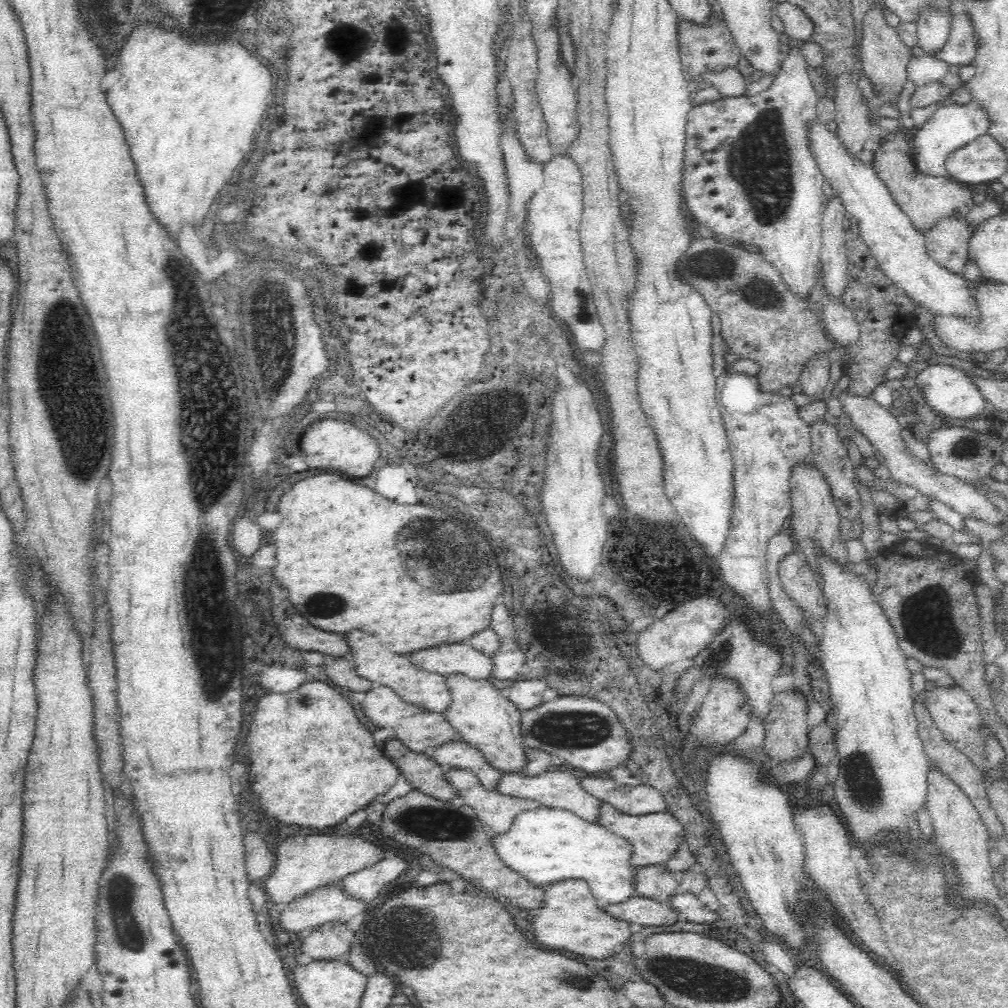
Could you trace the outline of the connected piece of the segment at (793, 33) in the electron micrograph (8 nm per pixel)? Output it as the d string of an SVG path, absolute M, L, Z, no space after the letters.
M789 2L777 3L774 13L784 25L784 32L794 42L811 41L814 37L814 19L802 8Z

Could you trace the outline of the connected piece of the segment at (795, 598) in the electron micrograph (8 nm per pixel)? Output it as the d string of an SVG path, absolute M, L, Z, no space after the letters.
M799 553L787 555L779 569L783 591L803 612L808 612L814 620L828 616L828 600L819 586L815 570Z

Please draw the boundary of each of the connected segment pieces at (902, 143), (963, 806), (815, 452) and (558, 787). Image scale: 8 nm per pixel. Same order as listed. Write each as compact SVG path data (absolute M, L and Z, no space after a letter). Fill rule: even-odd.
M900 127L887 132L881 138L878 148L874 150L872 167L878 178L882 179L889 189L894 201L909 216L914 227L922 233L929 229L938 217L951 212L966 213L973 205L973 193L964 188L964 184L944 175L924 173L916 165L910 129Z
M940 767L927 769L926 784L924 806L930 811L934 828L934 846L942 849L942 852L946 853L946 856L956 864L958 873L962 873L964 895L970 897L970 900L986 900L986 903L993 906L1000 895L998 896L998 891L994 886L995 876L991 873L992 864L988 858L990 836L984 821L974 807L974 803L970 801L970 797Z
M824 418L812 422L809 426L809 433L812 460L820 467L824 477L828 479L830 489L832 489L832 497L836 501L836 507L838 507L841 517L856 520L859 517L861 508L860 495L858 495L855 483L853 482L855 467L853 467L852 461L848 457L846 447L842 446L842 443L839 442L834 426L828 424Z
M546 771L538 776L524 776L522 773L504 773L500 778L496 790L510 796L537 800L544 807L568 810L575 816L580 816L590 823L598 823L601 818L600 808L605 802L590 794L580 783L581 778L576 778L572 772Z

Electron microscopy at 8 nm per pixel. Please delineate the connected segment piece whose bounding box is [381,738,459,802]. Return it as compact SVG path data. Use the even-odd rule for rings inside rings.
M386 740L381 746L384 754L394 761L410 785L424 794L444 802L459 796L452 783L446 779L446 769L424 753L410 750L401 740Z

